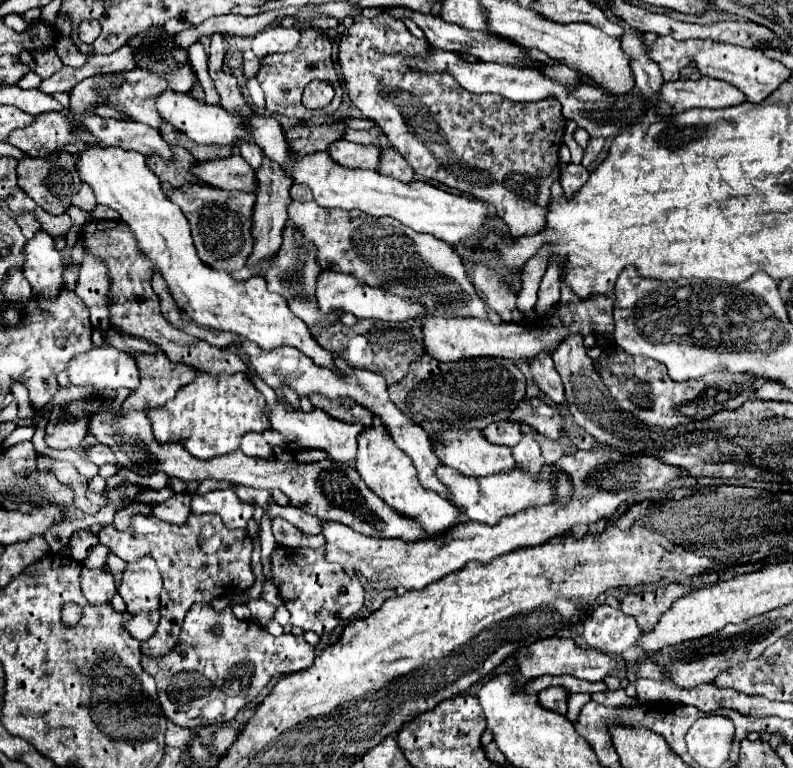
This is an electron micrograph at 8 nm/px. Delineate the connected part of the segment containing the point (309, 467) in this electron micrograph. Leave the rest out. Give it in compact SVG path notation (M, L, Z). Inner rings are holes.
M185 449L173 459L173 475L183 479L185 483L201 483L205 479L229 481L233 485L245 485L253 489L279 489L283 491L293 507L301 507L303 511L317 515L327 521L337 521L353 531L359 531L367 537L389 537L389 539L427 539L421 527L415 521L409 521L395 513L389 505L385 505L367 485L361 481L357 469L347 463L335 463L329 459L317 463L281 463L281 461L265 461L259 457L247 457L243 451L233 451L225 457L215 457L211 461L201 461L189 455ZM189 469L189 471L187 471Z

